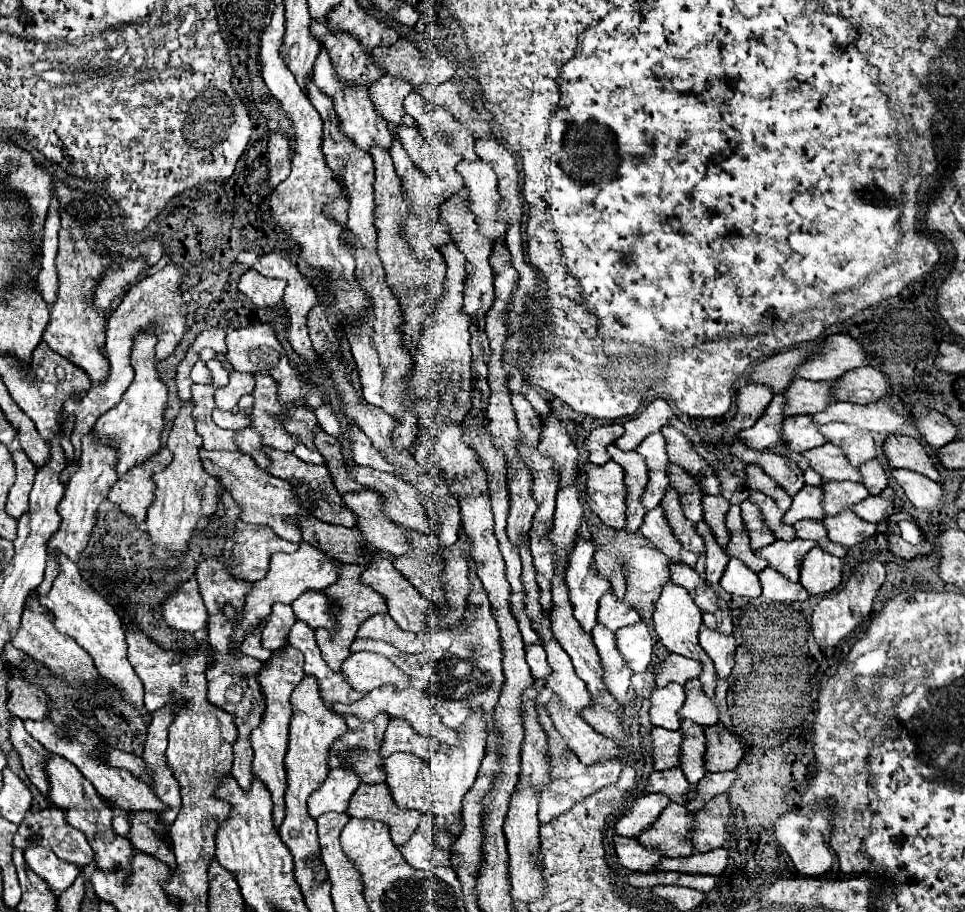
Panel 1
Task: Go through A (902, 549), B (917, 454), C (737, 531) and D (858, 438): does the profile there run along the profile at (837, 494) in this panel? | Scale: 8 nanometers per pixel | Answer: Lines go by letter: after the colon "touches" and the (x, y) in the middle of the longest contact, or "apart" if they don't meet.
A: apart
B: apart
C: apart
D: apart

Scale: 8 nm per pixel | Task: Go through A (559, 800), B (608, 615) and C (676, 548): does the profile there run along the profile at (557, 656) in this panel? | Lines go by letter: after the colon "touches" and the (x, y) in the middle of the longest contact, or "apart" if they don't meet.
A: touches (570, 747)
B: apart
C: apart

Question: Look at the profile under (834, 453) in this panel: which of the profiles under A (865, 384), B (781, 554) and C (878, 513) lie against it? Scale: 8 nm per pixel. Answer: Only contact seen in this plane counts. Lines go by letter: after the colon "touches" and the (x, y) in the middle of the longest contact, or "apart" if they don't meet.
A: apart
B: apart
C: apart

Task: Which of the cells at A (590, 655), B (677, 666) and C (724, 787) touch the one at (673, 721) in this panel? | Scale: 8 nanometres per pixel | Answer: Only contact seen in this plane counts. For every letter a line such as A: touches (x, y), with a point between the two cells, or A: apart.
A: apart
B: touches (669, 684)
C: apart

